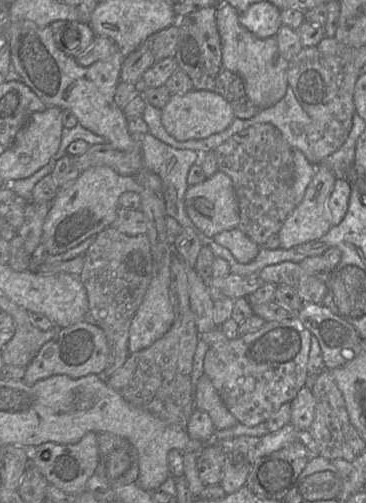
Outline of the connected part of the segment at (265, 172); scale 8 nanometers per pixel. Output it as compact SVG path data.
M261 123L234 134L214 152L218 171L232 179L238 198L240 221L237 228L253 242L263 246L269 237L279 233L296 207L292 193L293 148L278 128L270 123Z

